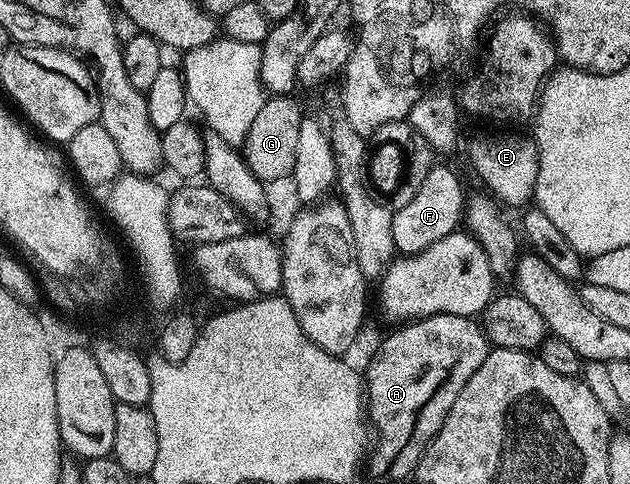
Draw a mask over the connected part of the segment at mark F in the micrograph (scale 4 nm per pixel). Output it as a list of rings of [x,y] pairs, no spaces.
[[[437,163],[425,175],[417,195],[413,200],[393,212],[393,243],[400,254],[420,253],[425,251],[437,239],[445,239],[445,235],[456,232],[465,217],[465,192],[459,177],[443,163]]]

